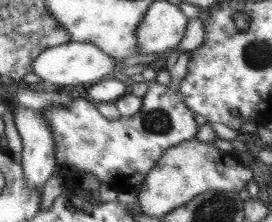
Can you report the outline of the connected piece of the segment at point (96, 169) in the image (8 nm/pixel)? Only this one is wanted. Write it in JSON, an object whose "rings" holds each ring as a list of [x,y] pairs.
{"rings":[[[173,51],[168,56],[165,63],[171,77],[169,85],[165,87],[157,81],[148,81],[142,109],[134,115],[106,119],[81,93],[75,95],[68,107],[41,109],[40,114],[48,122],[56,142],[55,175],[76,183],[83,174],[91,173],[98,181],[105,181],[117,190],[124,186],[136,189],[164,151],[196,139],[203,121],[184,104],[179,91],[180,82],[188,74],[189,56],[185,51]]]}

